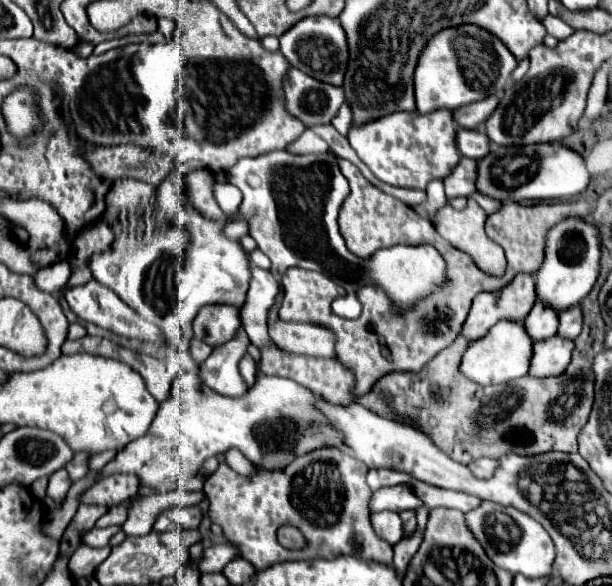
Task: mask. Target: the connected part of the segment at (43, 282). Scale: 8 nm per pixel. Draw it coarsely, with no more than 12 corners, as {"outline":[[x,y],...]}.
{"outline":[[68,261],[34,275],[40,291],[58,293],[70,277]]}

